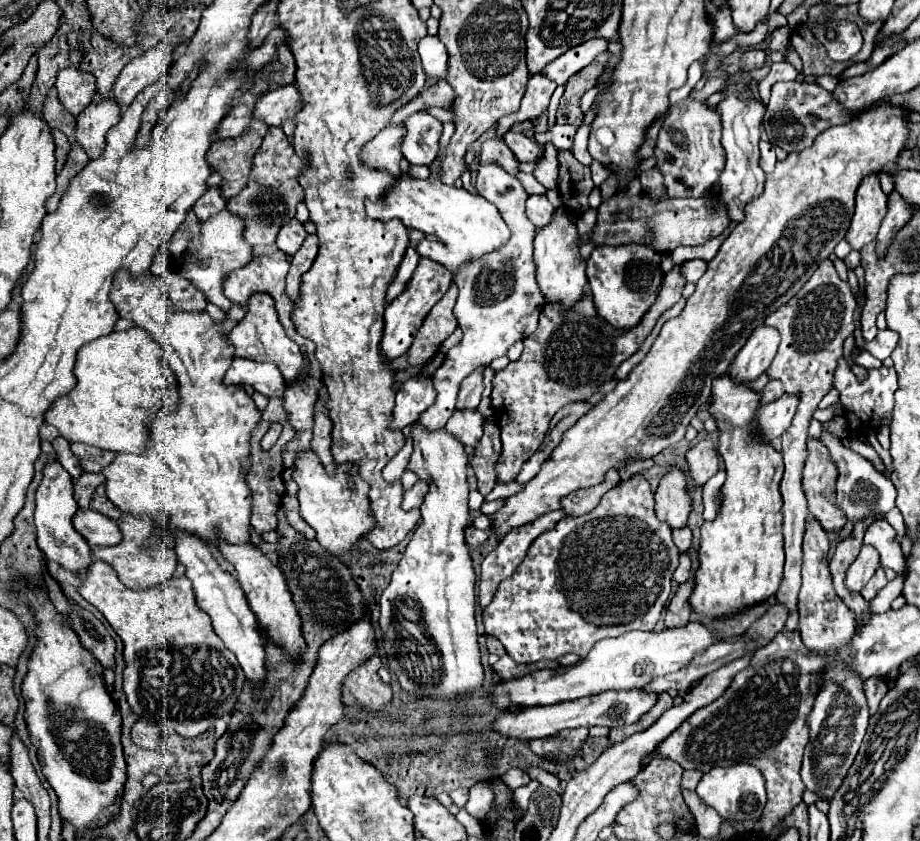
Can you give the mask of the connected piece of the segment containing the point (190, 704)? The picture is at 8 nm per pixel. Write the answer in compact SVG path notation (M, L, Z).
M101 560L91 562L85 574L87 576L83 578L77 592L105 616L105 620L123 640L123 656L127 664L123 672L123 690L131 710L137 716L145 716L155 724L175 724L175 732L179 732L183 738L197 738L213 726L215 718L231 716L233 706L241 694L245 674L235 654L229 652L221 638L213 632L211 618L197 608L189 578L171 578L147 590L131 590L123 586L115 570Z

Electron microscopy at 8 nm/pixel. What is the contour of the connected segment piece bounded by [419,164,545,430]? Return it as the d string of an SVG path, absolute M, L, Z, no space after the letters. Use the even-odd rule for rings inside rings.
M481 164L477 182L477 190L485 200L489 200L505 220L511 230L509 242L499 246L493 254L485 254L481 258L473 258L457 270L455 284L459 288L459 296L453 308L453 314L463 330L463 340L451 348L443 360L443 364L433 374L433 386L437 390L437 398L429 410L425 410L419 422L429 430L439 430L447 424L449 414L453 414L457 404L457 392L463 378L467 378L477 366L489 366L491 360L505 356L507 348L517 340L525 340L535 332L539 312L545 304L541 290L535 280L535 262L533 262L533 238L535 226L529 222L525 214L527 192L521 182L501 170L495 164Z

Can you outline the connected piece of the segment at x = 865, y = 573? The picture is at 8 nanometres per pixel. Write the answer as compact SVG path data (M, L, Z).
M863 546L857 560L851 564L845 584L849 590L861 592L861 588L871 580L871 576L875 574L875 570L881 566L879 562L879 554L877 550L873 550L873 546Z

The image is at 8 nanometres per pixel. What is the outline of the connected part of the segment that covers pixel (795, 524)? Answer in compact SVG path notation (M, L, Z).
M821 260L809 282L793 296L793 300L789 300L777 312L765 318L765 326L773 326L781 332L781 344L771 368L767 370L767 376L771 380L783 382L785 394L799 394L799 406L795 418L791 426L785 430L785 434L781 436L783 442L781 454L785 464L785 474L781 480L781 496L783 496L783 516L785 516L783 536L785 536L787 562L785 562L783 582L777 594L777 604L785 604L789 610L797 608L797 594L801 588L801 542L805 534L805 522L809 516L807 498L801 488L801 474L807 458L807 448L805 448L807 430L819 400L833 388L833 370L837 368L837 362L843 356L843 342L855 330L853 310L855 310L855 298L851 294L849 284L837 276L831 260Z

